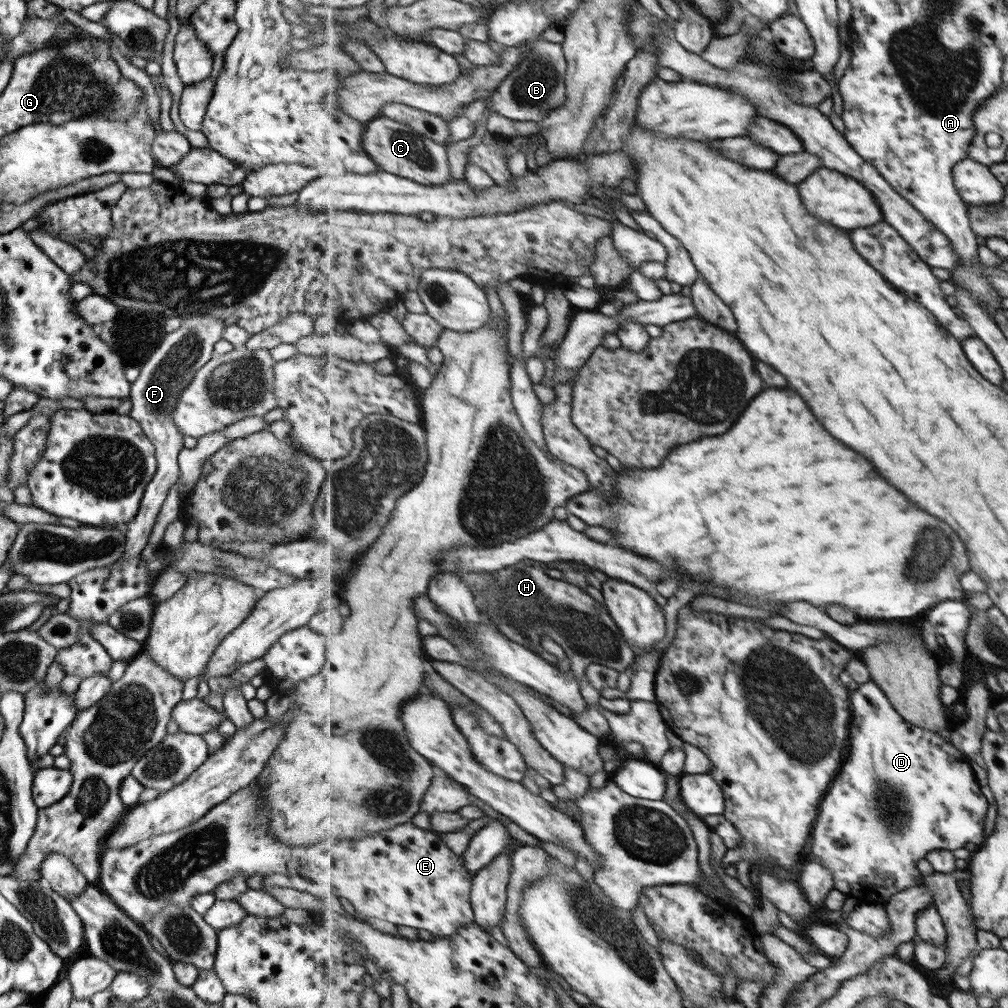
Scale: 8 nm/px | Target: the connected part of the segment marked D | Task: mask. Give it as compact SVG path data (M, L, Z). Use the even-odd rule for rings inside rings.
M871 680L860 684L852 694L853 703L853 740L851 740L851 756L849 760L843 764L837 780L833 782L833 788L829 790L829 796L825 796L823 804L821 804L821 812L817 818L817 828L813 830L813 850L812 854L821 861L821 865L825 867L835 879L835 888L843 892L849 897L855 898L860 904L879 904L884 905L892 899L894 894L924 884L924 878L917 868L919 860L927 860L927 855L932 850L945 848L947 850L959 850L965 848L965 844L973 842L979 847L985 842L983 834L985 834L985 818L987 818L987 798L981 793L981 785L977 782L977 776L969 763L970 758L961 752L952 742L950 743L943 735L917 727L909 723L897 709L892 705L886 692Z

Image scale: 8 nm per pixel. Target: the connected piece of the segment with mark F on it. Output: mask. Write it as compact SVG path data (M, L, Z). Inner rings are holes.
M205 314L183 318L179 328L163 336L159 350L153 351L147 361L139 366L139 376L130 383L127 398L131 402L131 408L128 415L138 422L144 435L153 443L156 469L140 498L137 514L126 524L124 549L116 562L124 562L140 554L148 543L148 536L161 503L171 485L178 480L178 458L179 453L184 449L183 435L177 425L174 425L170 414L180 392L193 379L194 372L212 357L213 344L221 338L224 331L222 322L223 320L215 320Z

